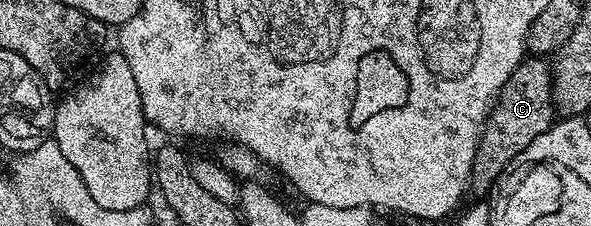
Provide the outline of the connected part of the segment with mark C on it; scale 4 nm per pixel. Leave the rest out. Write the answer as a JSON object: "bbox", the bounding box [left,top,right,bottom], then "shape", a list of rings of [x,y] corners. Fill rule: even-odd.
{"bbox":[470,58,558,194],"shape":[[[525,58],[514,70],[514,74],[510,74],[510,78],[506,82],[506,86],[502,86],[500,93],[496,95],[496,102],[492,105],[491,112],[488,113],[488,121],[484,124],[484,130],[480,134],[480,144],[476,147],[476,161],[472,167],[472,179],[470,181],[471,191],[483,192],[483,194],[488,194],[492,191],[493,184],[499,179],[503,171],[510,166],[516,155],[522,154],[522,150],[526,150],[526,146],[530,146],[530,142],[534,142],[534,138],[538,138],[538,134],[546,134],[546,130],[551,128],[554,121],[557,119],[558,113],[556,108],[552,104],[552,70],[549,61],[544,58]]]}

